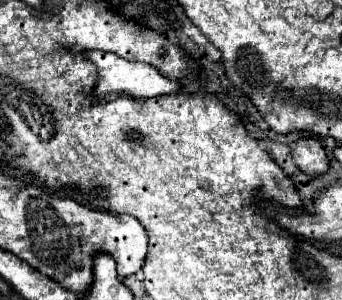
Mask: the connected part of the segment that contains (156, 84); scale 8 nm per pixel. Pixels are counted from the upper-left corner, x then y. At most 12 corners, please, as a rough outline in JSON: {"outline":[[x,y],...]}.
{"outline":[[85,52],[99,68],[95,96],[151,98],[179,92],[155,68],[113,54]]}

